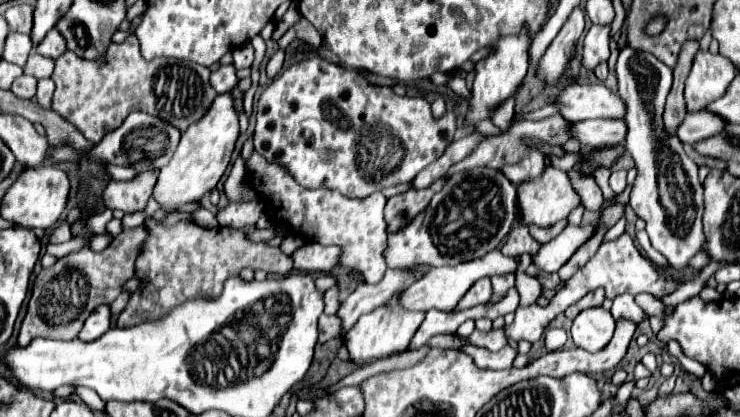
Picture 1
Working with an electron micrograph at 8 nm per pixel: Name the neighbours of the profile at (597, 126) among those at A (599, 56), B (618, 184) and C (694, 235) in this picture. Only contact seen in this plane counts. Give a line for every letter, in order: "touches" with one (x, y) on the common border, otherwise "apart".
A: apart
B: apart
C: touches (625, 131)

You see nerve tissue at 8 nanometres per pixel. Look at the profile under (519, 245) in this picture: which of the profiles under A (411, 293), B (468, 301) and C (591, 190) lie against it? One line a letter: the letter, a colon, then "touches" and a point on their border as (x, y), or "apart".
A: touches (507, 255)
B: apart
C: apart

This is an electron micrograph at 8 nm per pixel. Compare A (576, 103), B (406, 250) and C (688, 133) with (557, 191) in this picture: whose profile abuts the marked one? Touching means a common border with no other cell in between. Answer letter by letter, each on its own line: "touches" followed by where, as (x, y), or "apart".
A: apart
B: touches (517, 200)
C: apart

